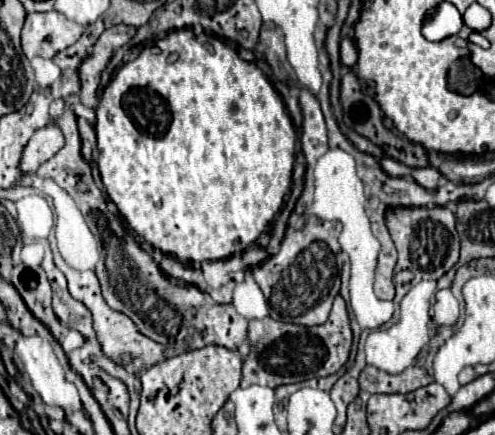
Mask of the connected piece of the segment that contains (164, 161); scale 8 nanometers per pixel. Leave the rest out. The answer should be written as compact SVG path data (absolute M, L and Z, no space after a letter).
M190 28L170 32L164 40L158 40L154 46L146 46L138 58L118 68L110 84L104 88L96 108L96 136L98 136L96 164L102 174L102 184L110 200L116 204L128 226L140 238L144 238L152 248L158 248L180 262L202 264L206 260L226 260L236 252L244 252L250 244L258 240L258 236L268 232L292 186L296 132L280 94L274 90L268 78L254 66L254 62L242 60L226 42L218 40L216 36L194 32Z

